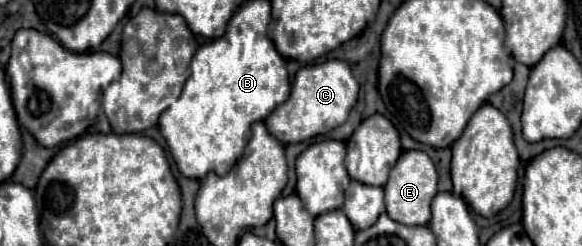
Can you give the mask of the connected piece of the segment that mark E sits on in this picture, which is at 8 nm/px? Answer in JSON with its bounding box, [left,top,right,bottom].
[383,150,437,226]

